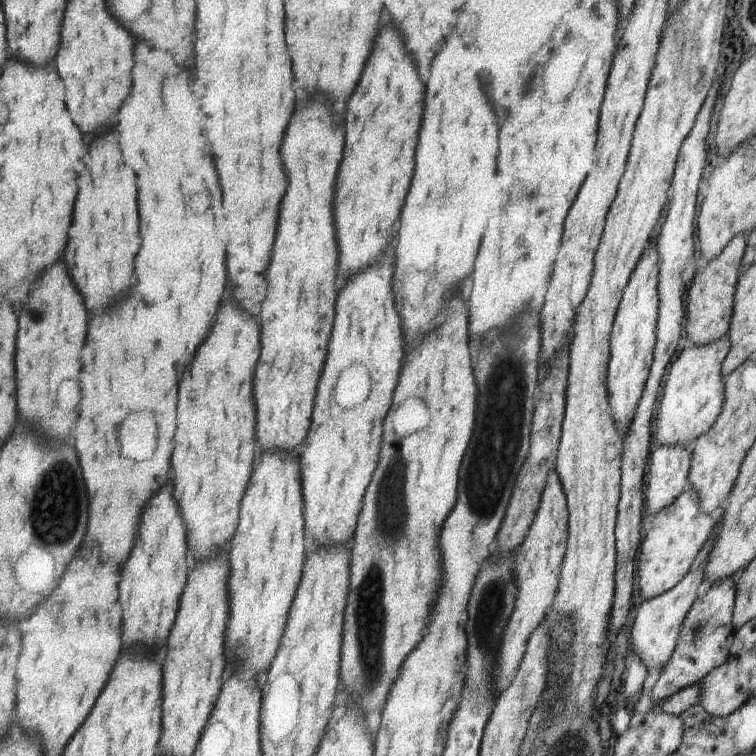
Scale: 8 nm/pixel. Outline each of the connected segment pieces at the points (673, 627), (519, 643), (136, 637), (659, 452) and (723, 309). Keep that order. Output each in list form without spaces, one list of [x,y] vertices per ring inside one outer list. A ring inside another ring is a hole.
[[[712,530],[707,541],[701,546],[700,552],[693,558],[685,577],[678,584],[675,584],[673,589],[650,600],[645,600],[639,606],[635,622],[631,628],[631,644],[633,644],[631,650],[638,654],[639,661],[643,662],[647,672],[656,668],[662,670],[662,667],[669,661],[678,640],[681,624],[690,607],[697,600],[697,588],[704,580],[707,560],[715,540],[716,535]]]
[[[553,468],[548,471],[545,478],[539,505],[531,522],[530,534],[523,545],[519,547],[517,556],[513,560],[519,595],[510,626],[506,631],[506,638],[498,659],[498,668],[494,674],[496,679],[494,687],[498,698],[511,684],[514,675],[518,672],[519,666],[526,656],[531,634],[551,610],[557,592],[562,559],[566,551],[566,539],[569,537],[568,524],[569,512],[566,510],[565,492],[563,492],[562,484],[559,483],[559,478]]]
[[[163,486],[159,494],[155,494],[145,512],[143,512],[143,530],[139,530],[139,542],[135,542],[135,554],[125,564],[123,570],[123,582],[121,582],[121,602],[123,602],[123,612],[125,612],[125,636],[123,642],[125,646],[135,646],[147,642],[149,646],[153,644],[163,644],[161,651],[164,654],[165,646],[178,618],[180,605],[182,604],[183,593],[190,578],[190,546],[187,544],[187,525],[183,522],[181,508],[173,498],[173,488]]]
[[[659,446],[653,450],[648,461],[644,507],[646,514],[653,515],[683,492],[690,468],[690,449]]]
[[[743,234],[734,236],[727,242],[723,252],[705,264],[701,272],[696,272],[694,280],[687,290],[685,300],[685,332],[688,341],[695,346],[715,342],[727,333],[733,306],[733,294],[736,280],[739,278],[739,265],[745,250],[746,237]]]

